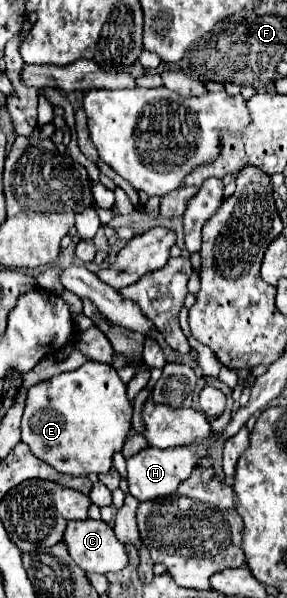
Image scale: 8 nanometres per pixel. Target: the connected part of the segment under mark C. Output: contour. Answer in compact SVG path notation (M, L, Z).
M73 520L63 536L71 558L85 572L119 572L127 564L123 544L115 538L113 528L103 520Z

